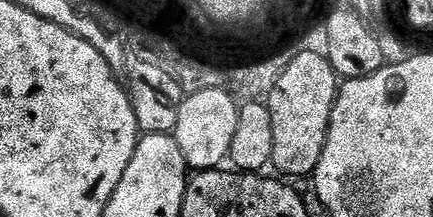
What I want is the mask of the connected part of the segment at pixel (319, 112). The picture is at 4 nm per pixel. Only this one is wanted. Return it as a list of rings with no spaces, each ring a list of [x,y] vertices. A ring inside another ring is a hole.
[[[304,50],[291,54],[288,69],[284,69],[284,73],[280,73],[280,81],[276,81],[276,85],[268,96],[268,106],[272,113],[272,130],[275,132],[272,144],[272,167],[273,170],[279,171],[275,171],[279,176],[313,176],[316,165],[320,165],[320,157],[324,153],[324,145],[328,141],[330,118],[339,86],[340,76],[325,54]]]

